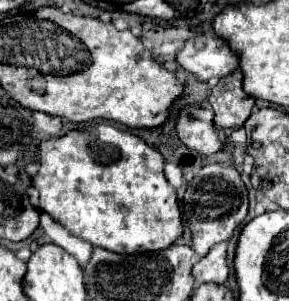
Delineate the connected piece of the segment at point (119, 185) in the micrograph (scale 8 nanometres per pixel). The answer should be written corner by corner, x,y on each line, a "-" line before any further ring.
90,123
86,129
68,131
58,139
40,145
40,173
32,185
40,193
40,207
72,235
116,253
146,253
168,249
184,233
176,189
164,177
164,157
130,131
120,131
108,123

